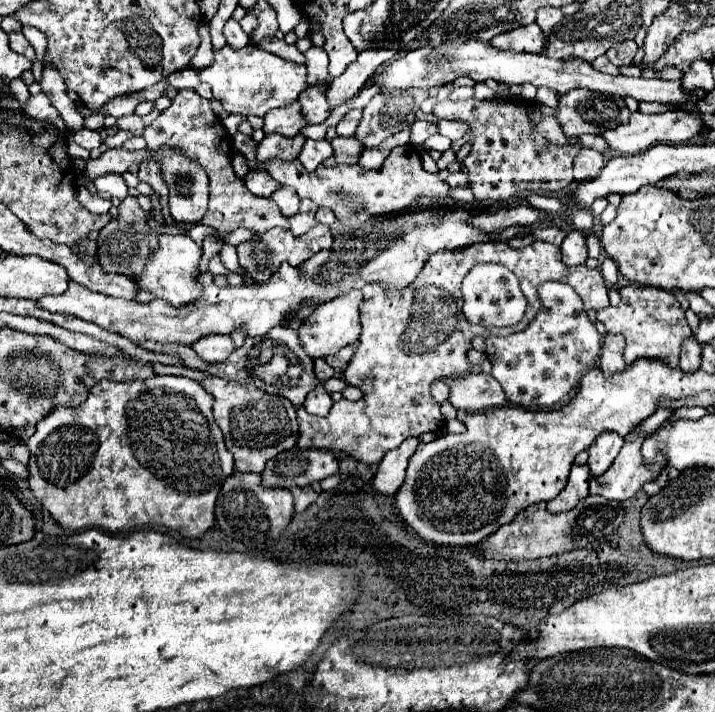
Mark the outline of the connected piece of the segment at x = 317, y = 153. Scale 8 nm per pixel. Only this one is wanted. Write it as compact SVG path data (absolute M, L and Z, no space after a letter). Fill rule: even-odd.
M305 140L299 160L303 162L305 170L315 170L325 158L333 156L333 146L327 140Z

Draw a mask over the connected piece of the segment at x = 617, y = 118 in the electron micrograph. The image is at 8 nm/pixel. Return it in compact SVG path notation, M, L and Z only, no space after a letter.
M577 88L573 92L559 96L559 104L555 112L557 112L555 118L561 124L561 130L567 138L579 134L597 134L605 128L615 128L619 122L625 122L629 118L629 110L621 98L605 98L599 92L591 92L587 88Z

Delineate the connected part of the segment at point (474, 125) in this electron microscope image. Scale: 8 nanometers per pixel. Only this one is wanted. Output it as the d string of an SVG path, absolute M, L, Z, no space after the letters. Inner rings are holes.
M445 100L437 102L433 114L441 120L469 122L473 134L473 148L463 158L469 170L471 190L477 202L509 200L523 190L559 190L573 182L573 158L581 146L553 146L545 138L531 134L529 138L529 110L527 102L515 100L497 104L497 100Z

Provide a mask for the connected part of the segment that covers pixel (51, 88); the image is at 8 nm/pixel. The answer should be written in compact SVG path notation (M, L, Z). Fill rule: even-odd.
M46 60L43 61L42 92L51 97L52 105L57 109L67 128L79 131L84 128L84 118L75 108L75 104L66 93L66 85L59 72Z

